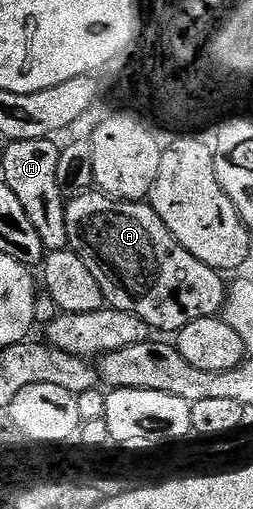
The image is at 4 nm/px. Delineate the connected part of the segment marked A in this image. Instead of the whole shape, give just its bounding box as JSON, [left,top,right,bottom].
[65,189,227,332]

